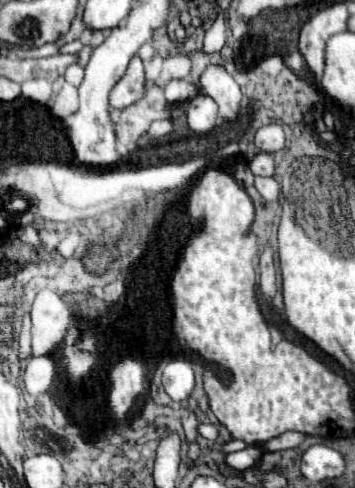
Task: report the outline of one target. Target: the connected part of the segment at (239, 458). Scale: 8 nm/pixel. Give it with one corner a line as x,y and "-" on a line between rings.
246,447
246,449
238,451
238,453
226,455
226,463
228,463
232,469
242,471
242,469
254,465
256,459
260,459
260,455
262,455
262,451
260,451
258,447

